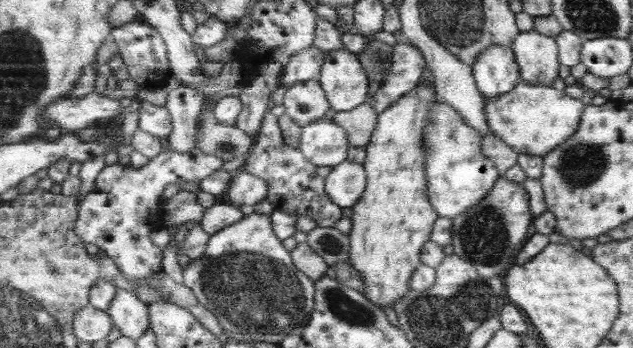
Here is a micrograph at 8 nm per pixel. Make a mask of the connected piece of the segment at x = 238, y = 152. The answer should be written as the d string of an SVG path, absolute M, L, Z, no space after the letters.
M215 107L204 110L203 130L198 146L206 155L218 156L223 161L233 161L237 157L249 157L256 144L256 138L231 124L223 124L217 118Z

